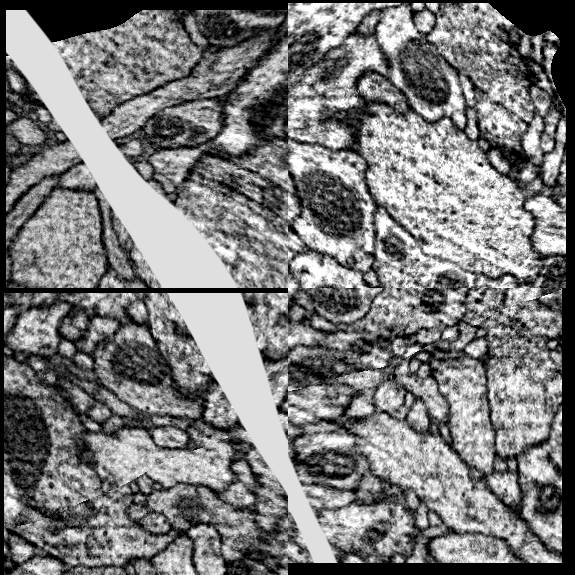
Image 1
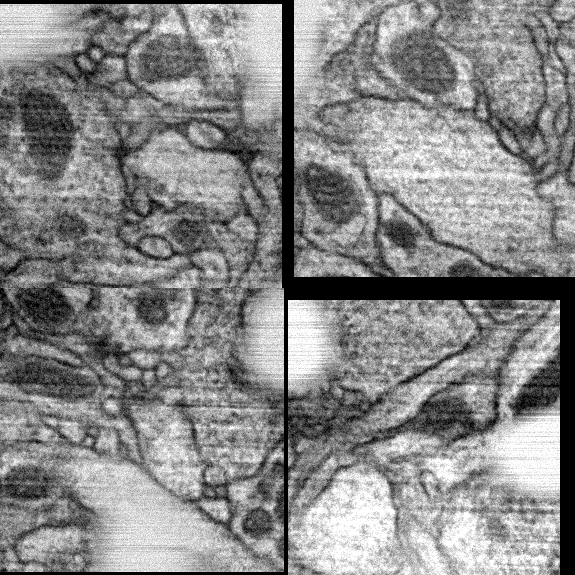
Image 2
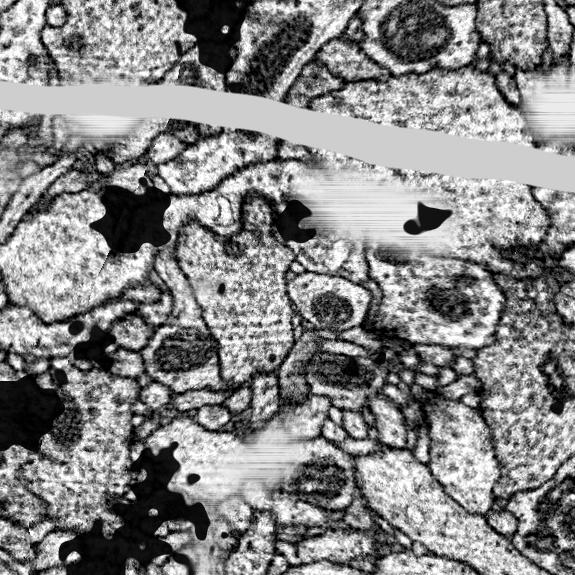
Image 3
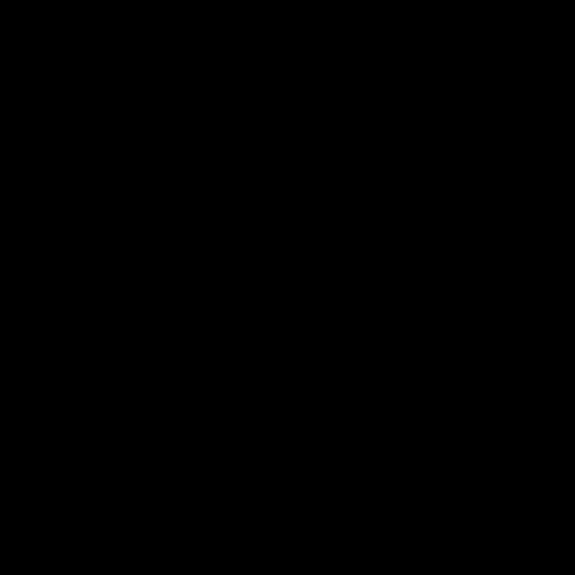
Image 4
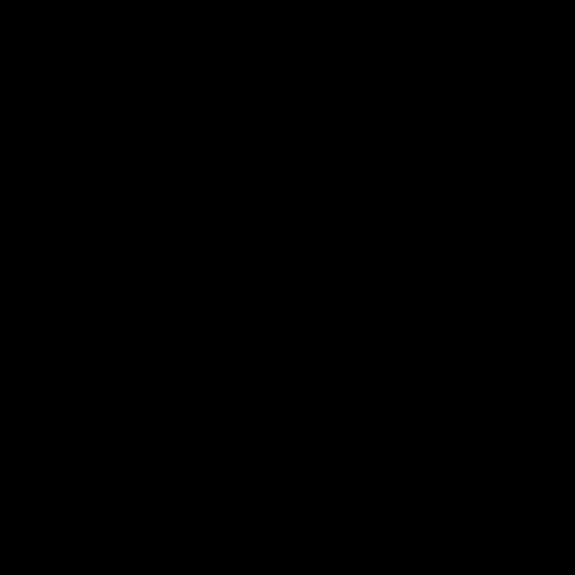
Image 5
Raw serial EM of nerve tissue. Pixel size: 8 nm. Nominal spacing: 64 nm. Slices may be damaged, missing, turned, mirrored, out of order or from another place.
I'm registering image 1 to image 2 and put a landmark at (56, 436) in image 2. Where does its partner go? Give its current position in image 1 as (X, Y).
(376, 411)

